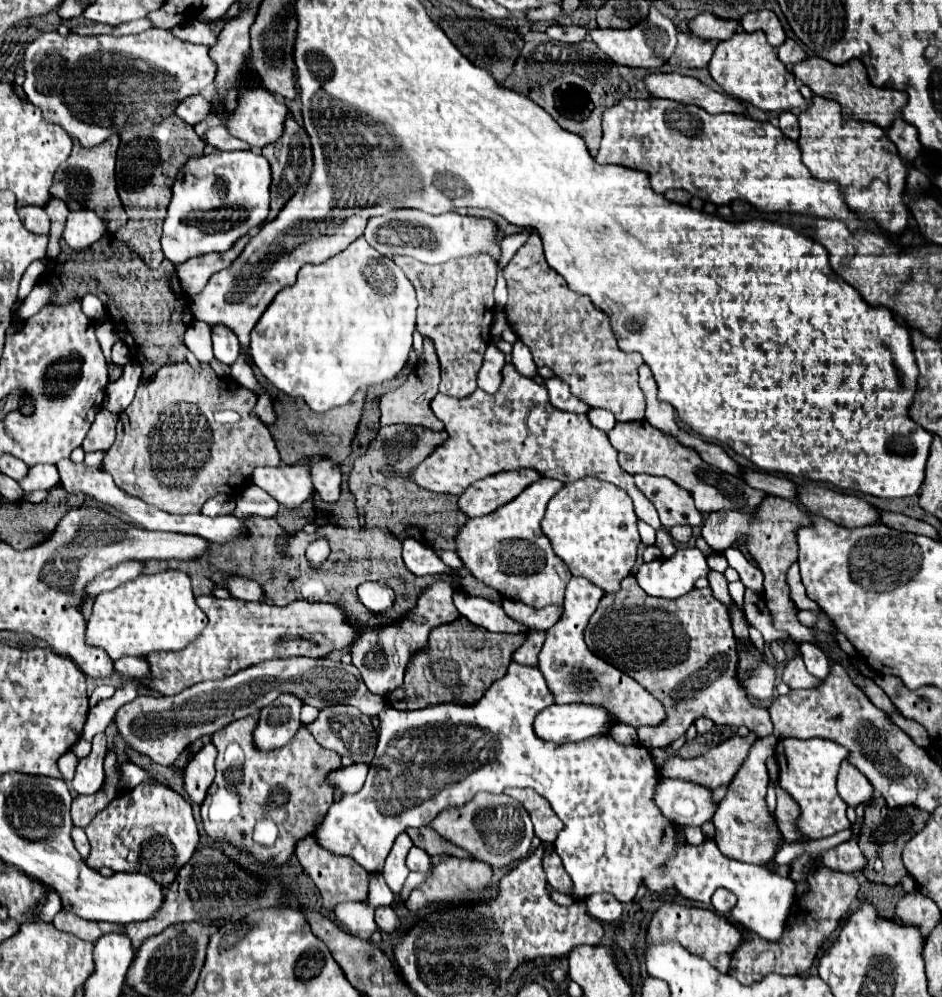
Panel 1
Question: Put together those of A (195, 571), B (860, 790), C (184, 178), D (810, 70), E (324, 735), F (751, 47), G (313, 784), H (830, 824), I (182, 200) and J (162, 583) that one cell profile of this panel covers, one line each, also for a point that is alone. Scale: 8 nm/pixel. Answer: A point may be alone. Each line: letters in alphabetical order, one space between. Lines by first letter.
A
B
C I
D
E
F
G
H
J

